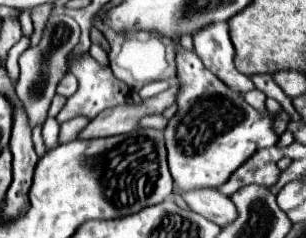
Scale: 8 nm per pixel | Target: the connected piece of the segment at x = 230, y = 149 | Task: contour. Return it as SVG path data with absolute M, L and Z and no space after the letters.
M173 39L173 43L177 51L179 111L163 131L169 171L181 189L219 187L257 149L277 145L279 135L273 129L273 117L253 109L239 91L231 91L231 87L207 71L197 53L187 51L179 39Z

